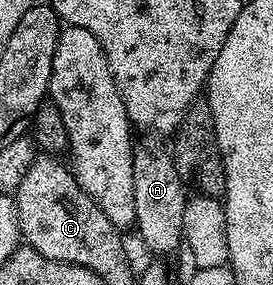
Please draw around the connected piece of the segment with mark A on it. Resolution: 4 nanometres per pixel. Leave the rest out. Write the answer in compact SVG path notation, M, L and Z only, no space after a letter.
M136 149L133 160L133 204L135 205L134 229L139 230L143 242L152 250L152 255L171 254L183 242L182 221L188 195L181 176L177 174L170 153L150 154L147 150Z

